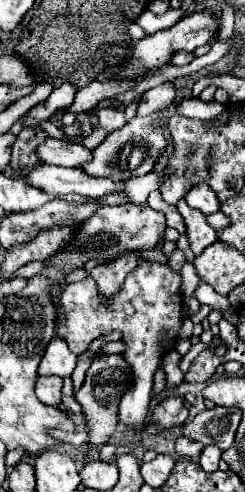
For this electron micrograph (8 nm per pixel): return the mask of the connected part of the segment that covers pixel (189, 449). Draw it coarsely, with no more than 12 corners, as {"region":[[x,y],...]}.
{"region":[[187,437],[175,441],[175,451],[179,457],[197,457],[203,449],[197,441]]}

